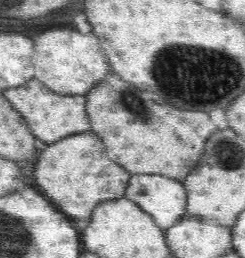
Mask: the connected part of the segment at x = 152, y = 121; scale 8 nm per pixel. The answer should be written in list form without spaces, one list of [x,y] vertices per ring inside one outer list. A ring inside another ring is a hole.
[[[108,74],[86,94],[86,114],[91,131],[102,140],[106,155],[132,175],[138,173],[162,174],[181,181],[188,176],[204,150],[206,140],[216,132],[216,124],[206,112],[178,110],[152,92],[142,92],[130,82],[122,82]],[[178,164],[186,164],[186,172],[178,172]]]

